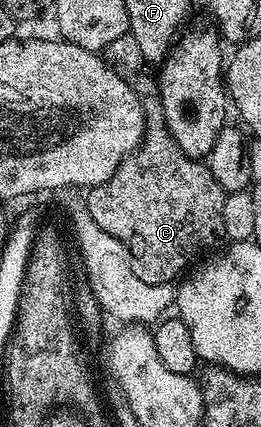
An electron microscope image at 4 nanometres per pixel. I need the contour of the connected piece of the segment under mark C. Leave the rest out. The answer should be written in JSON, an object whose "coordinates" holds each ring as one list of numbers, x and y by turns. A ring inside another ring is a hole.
{"coordinates":[[130,34,114,38,102,55,114,74,121,76,142,98,144,139,106,182,87,189,86,211,106,234,126,246,134,274,138,274,142,282,172,284,185,275,187,264,195,265,217,247,216,239,221,239,224,230,222,202,226,193,203,159,195,160,182,154,178,142,174,142,166,126,157,81,148,80,144,73,146,62,138,42,134,42]]}

